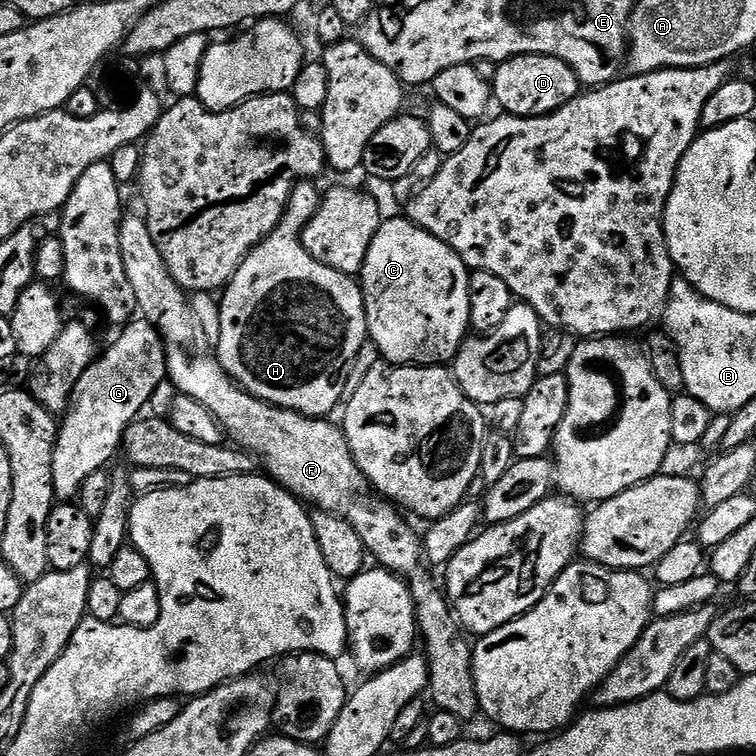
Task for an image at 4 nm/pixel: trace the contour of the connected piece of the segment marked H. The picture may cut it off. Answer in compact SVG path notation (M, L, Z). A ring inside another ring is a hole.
M303 180L294 190L294 194L288 203L288 209L278 222L278 226L268 235L261 244L249 252L246 259L238 266L234 278L228 283L227 288L223 289L220 300L220 337L216 340L215 355L218 357L220 365L224 371L236 381L240 387L244 388L251 396L257 396L260 400L265 400L267 404L274 404L277 408L289 408L291 412L301 412L303 416L314 416L317 418L327 417L328 412L332 412L341 407L350 385L348 376L352 373L352 366L360 359L365 351L364 343L369 343L368 319L366 318L366 306L364 305L364 289L353 277L342 274L330 266L322 266L318 258L310 258L310 254L304 249L304 243L300 240L300 233L308 225L308 219L316 212L316 207L320 205L322 196L318 191L317 185L310 180Z

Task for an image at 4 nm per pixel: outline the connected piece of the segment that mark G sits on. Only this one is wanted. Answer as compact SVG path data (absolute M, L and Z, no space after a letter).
M133 319L119 332L120 337L105 352L103 349L82 378L78 378L72 401L59 421L52 459L52 485L57 501L75 501L82 482L86 482L90 474L109 467L112 455L121 451L125 430L145 411L148 399L159 390L160 383L165 383L168 375L164 341L149 320Z

